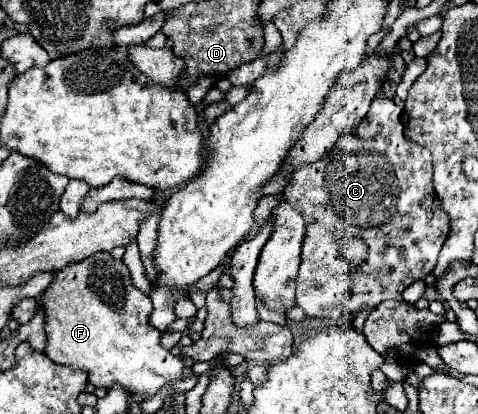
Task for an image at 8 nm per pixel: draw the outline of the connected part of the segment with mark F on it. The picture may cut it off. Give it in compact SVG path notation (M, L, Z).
M96 252L80 262L70 264L68 268L58 270L56 282L52 282L52 286L44 292L40 302L46 310L46 356L56 364L88 372L88 380L96 388L110 390L114 384L120 384L130 394L152 398L160 394L162 388L170 382L182 380L184 362L180 356L174 356L160 344L162 332L148 324L152 302L132 284L130 272L122 260L116 260L106 252Z

